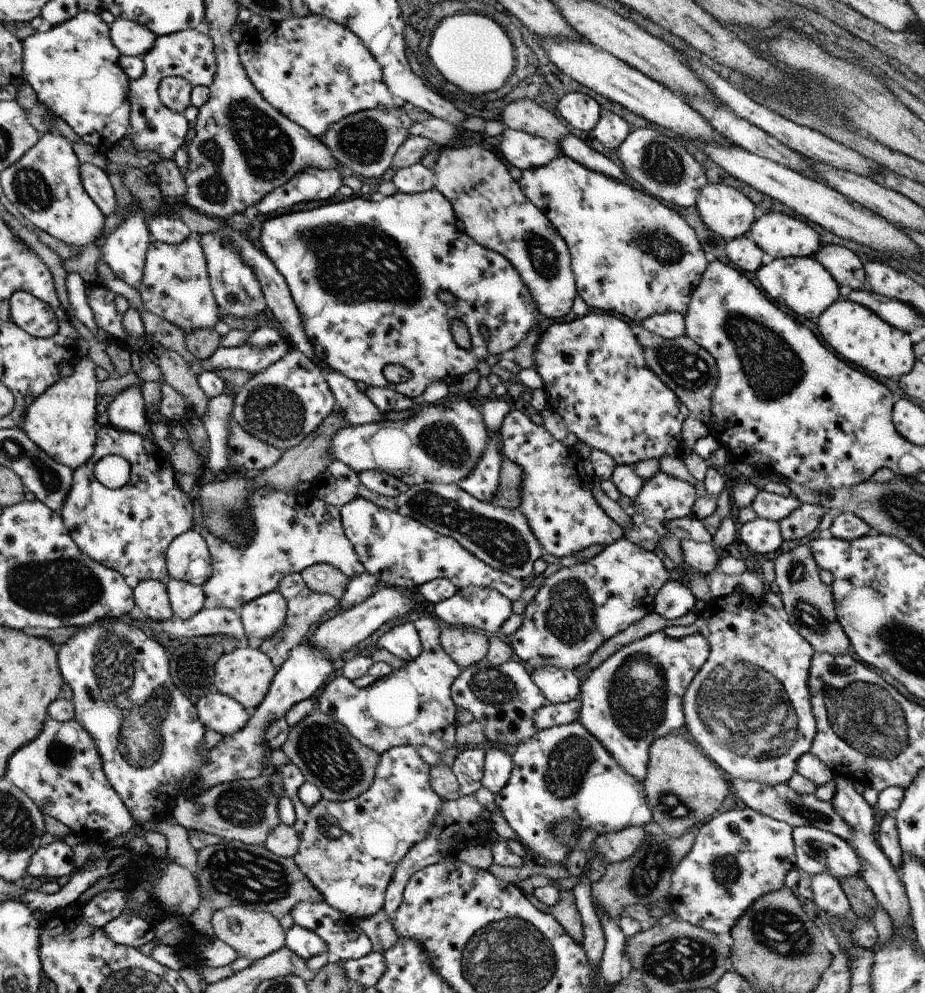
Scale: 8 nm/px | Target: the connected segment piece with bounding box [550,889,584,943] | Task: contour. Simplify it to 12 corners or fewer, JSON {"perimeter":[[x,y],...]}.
{"perimeter":[[572,889],[560,891],[550,914],[574,941],[584,940],[582,919]]}

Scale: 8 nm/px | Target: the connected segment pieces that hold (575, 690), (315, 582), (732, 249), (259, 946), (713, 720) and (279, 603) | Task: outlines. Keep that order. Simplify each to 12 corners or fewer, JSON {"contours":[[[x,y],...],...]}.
{"contours":[[[558,668],[530,671],[548,703],[567,703],[583,679]],[[331,564],[301,572],[314,592],[340,600],[351,580]],[[748,235],[727,241],[731,266],[756,272],[764,251]],[[211,910],[215,938],[260,960],[286,945],[269,912]],[[743,591],[677,638],[708,660],[685,726],[728,778],[788,784],[818,732],[815,654]],[[276,590],[243,604],[248,634],[243,645],[259,648],[282,628],[287,602]]]}

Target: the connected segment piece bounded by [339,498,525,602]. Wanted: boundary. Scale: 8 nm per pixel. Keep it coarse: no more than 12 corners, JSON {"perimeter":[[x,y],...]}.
{"perimeter":[[365,498],[339,510],[381,585],[434,579],[496,589],[524,579],[484,564],[454,538]]}

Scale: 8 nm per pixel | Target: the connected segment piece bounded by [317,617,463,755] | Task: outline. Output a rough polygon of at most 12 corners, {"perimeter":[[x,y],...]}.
{"perimeter":[[438,622],[422,654],[366,688],[339,676],[318,710],[379,755],[456,743],[463,669]]}

